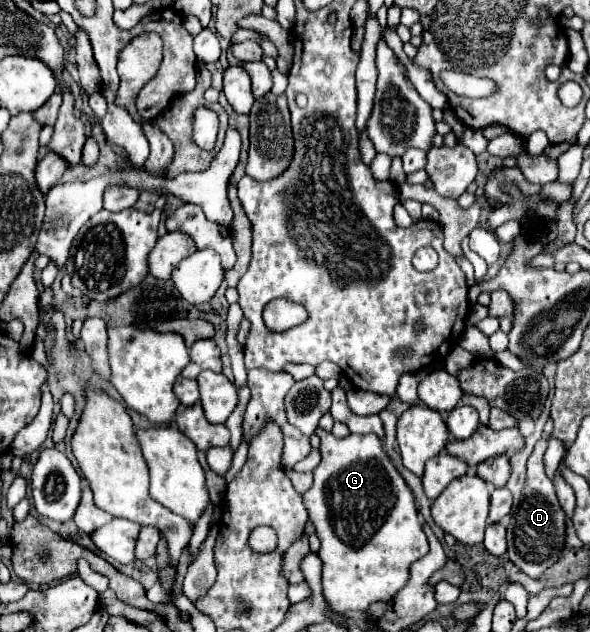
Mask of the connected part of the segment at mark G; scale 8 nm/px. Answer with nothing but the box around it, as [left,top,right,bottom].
[304,429,428,611]

